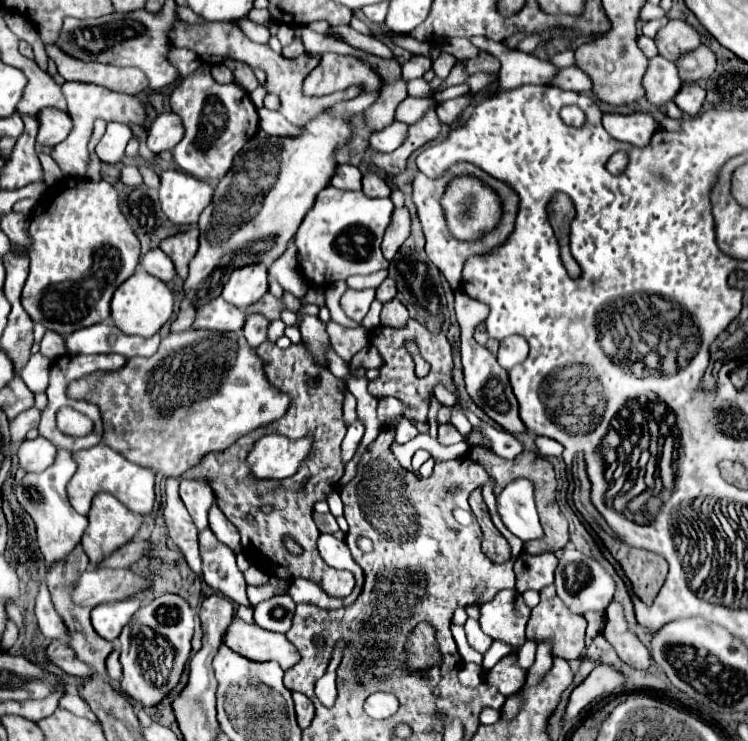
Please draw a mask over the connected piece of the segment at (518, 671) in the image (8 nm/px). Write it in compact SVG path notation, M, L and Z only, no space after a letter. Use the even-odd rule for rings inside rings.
M506 655L502 661L498 661L488 673L486 679L490 685L494 685L504 697L510 693L516 693L526 679L526 671L518 665L516 655Z

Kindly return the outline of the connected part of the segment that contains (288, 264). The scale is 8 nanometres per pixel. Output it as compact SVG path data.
M290 241L290 245L288 245L288 251L268 267L268 273L270 273L270 277L274 277L274 279L280 283L280 287L282 287L284 291L292 293L294 297L302 299L302 297L306 295L308 285L302 281L302 277L300 277L298 271L296 271L294 243L292 243L292 241Z

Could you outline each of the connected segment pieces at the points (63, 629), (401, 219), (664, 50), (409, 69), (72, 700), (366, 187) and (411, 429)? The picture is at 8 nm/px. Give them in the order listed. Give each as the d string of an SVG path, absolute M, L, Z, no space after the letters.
M46 585L40 587L38 599L36 599L36 617L38 617L38 625L40 625L40 631L44 637L58 639L58 641L70 645L70 631L68 631L66 623L62 621L62 617L56 613Z
M394 209L392 221L384 233L384 241L382 241L382 253L388 261L392 261L392 257L396 255L396 251L400 249L400 245L408 239L410 235L410 215L408 209Z
M668 21L668 25L658 31L654 41L660 55L670 61L676 61L680 55L696 49L702 43L700 33L686 21Z
M412 55L412 57L404 63L404 67L402 67L404 79L418 79L418 77L422 77L430 67L432 67L432 59L430 59L430 57L426 57L426 55Z
M64 693L58 707L66 709L66 711L70 711L70 713L74 713L74 715L86 717L86 719L90 719L90 721L96 721L96 715L94 715L94 711L90 709L90 705L88 705L80 695L76 695L76 693Z
M366 173L362 177L362 191L366 197L390 197L392 193L388 183L376 173Z
M394 417L390 419L386 425L396 425L396 443L404 445L408 441L412 441L416 435L420 435L420 431L406 419L400 419L400 417Z

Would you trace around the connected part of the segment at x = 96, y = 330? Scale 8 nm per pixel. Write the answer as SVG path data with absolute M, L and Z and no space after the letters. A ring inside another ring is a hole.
M92 325L79 329L65 337L65 344L70 355L120 353L126 359L130 357L152 357L158 351L162 337L156 333L150 339L134 337L122 333L114 325Z

